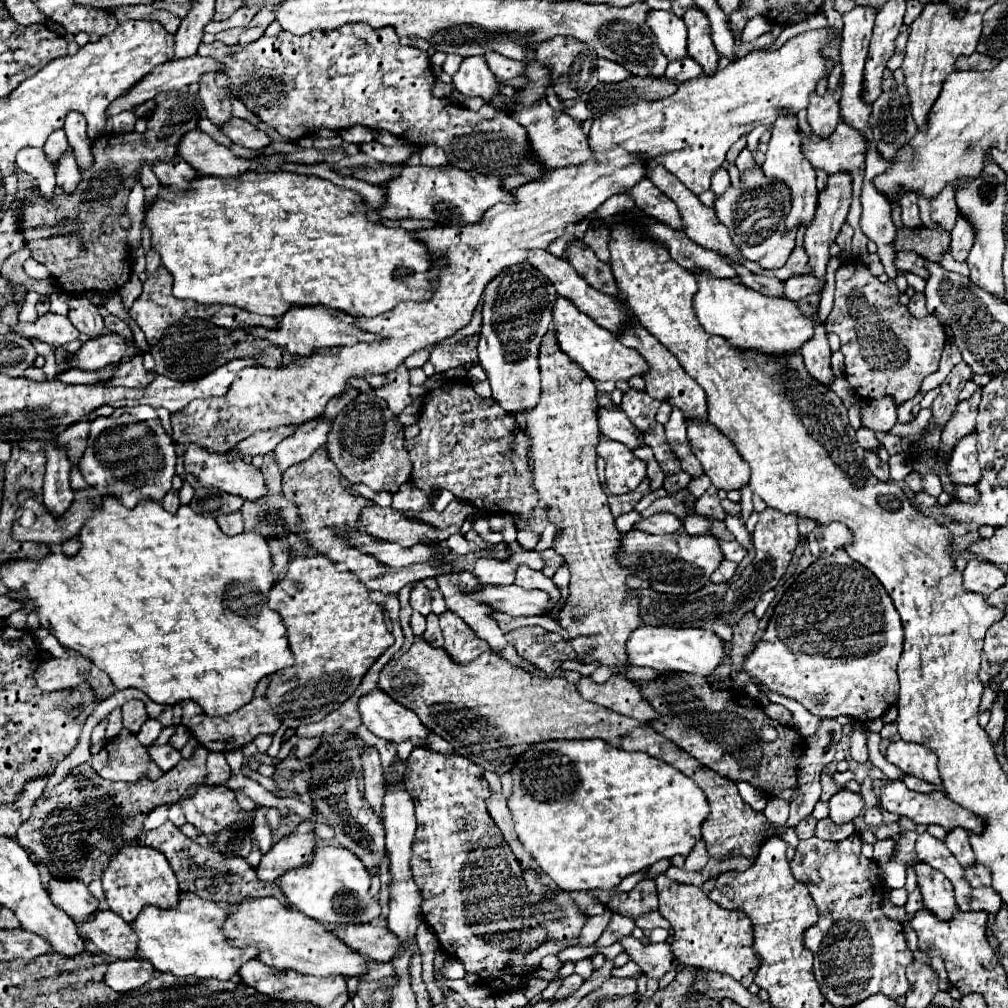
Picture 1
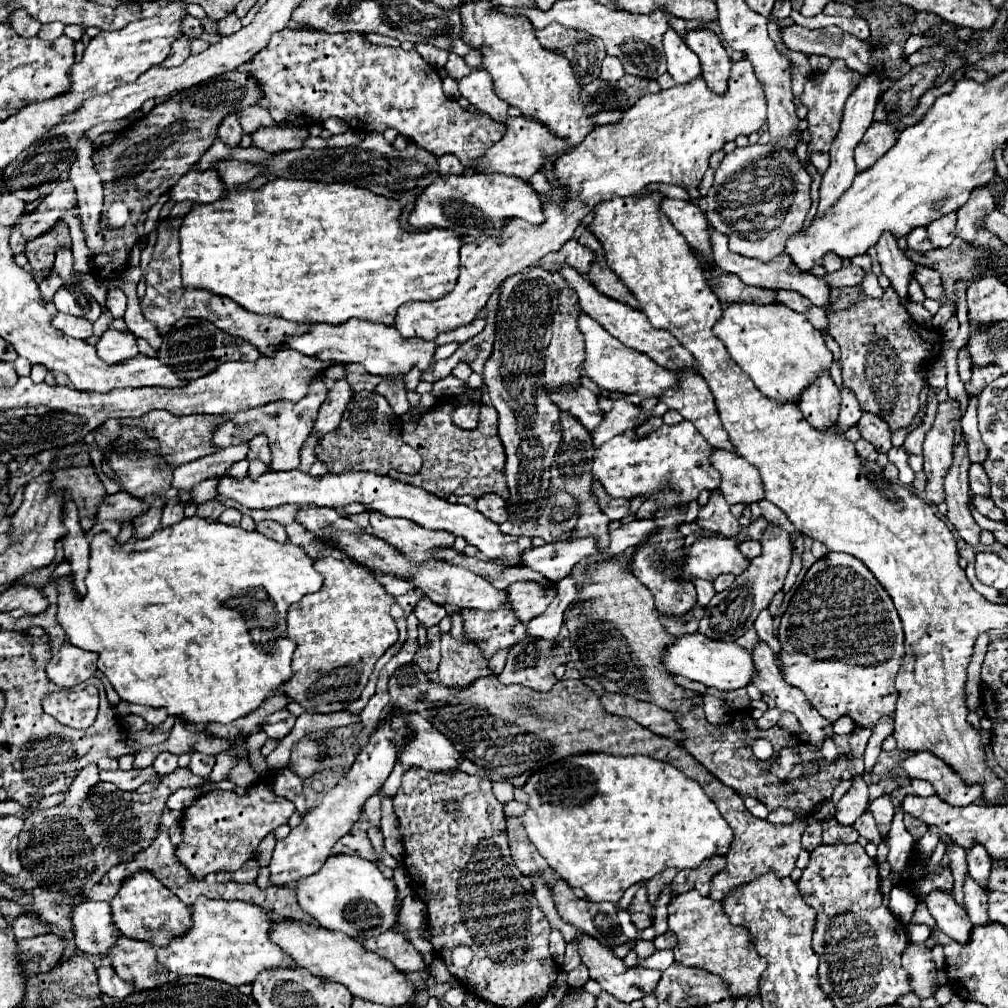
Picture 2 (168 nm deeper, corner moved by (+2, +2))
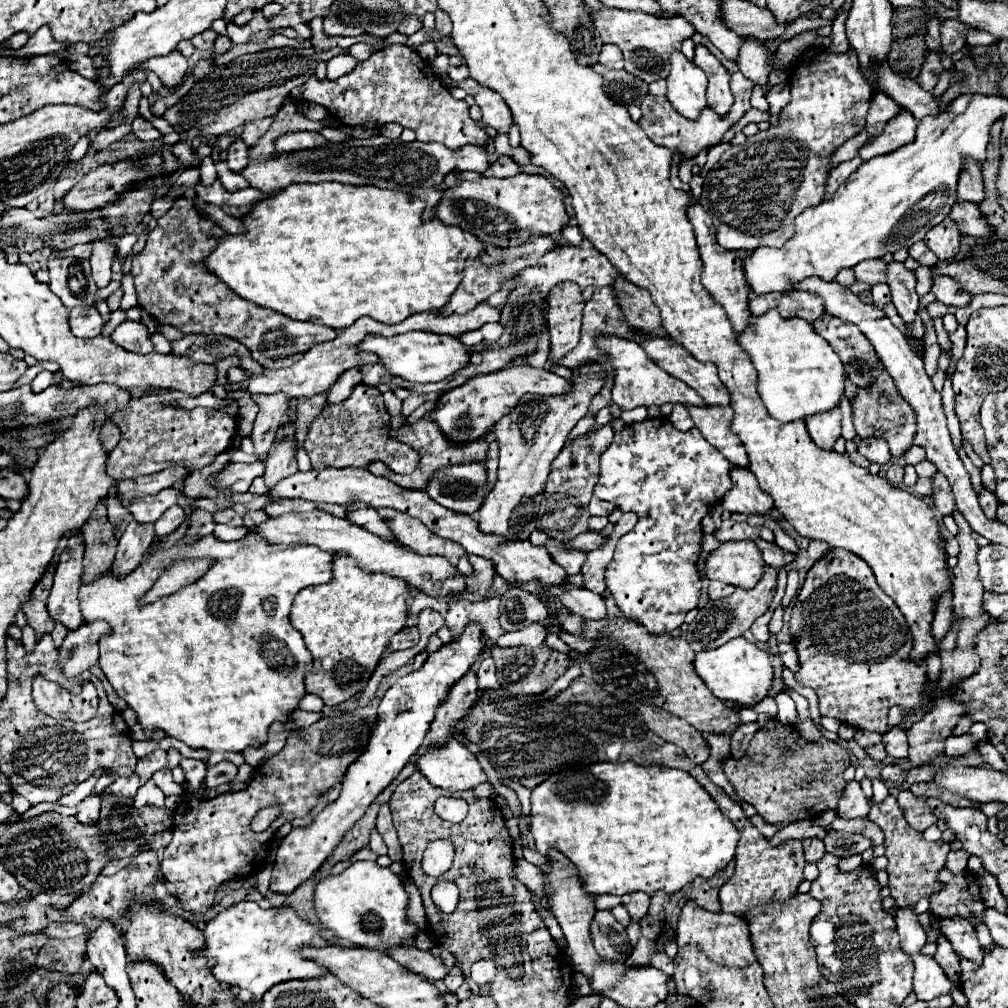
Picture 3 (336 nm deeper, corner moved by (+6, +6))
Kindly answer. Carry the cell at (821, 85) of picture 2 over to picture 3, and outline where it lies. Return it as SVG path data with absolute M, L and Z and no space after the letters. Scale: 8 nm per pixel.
M807 48L795 62L793 74L789 78L789 88L791 102L781 110L779 124L747 138L747 142L741 146L731 146L705 176L699 204L703 204L703 208L707 208L711 214L717 228L717 242L725 250L755 250L761 246L781 248L795 232L795 218L805 208L815 206L825 198L831 154L865 128L871 86L859 72L855 50L849 50L845 54L829 54L827 48Z

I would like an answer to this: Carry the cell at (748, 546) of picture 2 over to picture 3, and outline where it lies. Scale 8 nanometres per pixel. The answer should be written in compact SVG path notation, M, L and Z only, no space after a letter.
M757 540L757 546L759 546L761 554L763 554L763 560L765 560L769 566L777 568L777 570L783 568L783 566L787 566L787 564L791 564L791 562L795 560L795 554L783 552L777 544L769 544L769 542L765 542L765 540Z

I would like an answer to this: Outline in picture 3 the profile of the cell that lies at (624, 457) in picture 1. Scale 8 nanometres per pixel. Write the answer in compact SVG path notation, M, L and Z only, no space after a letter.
M647 418L615 432L611 446L601 454L601 474L593 494L623 512L635 512L639 516L637 526L621 536L615 556L605 570L607 590L625 618L635 620L653 634L669 634L679 628L687 612L697 606L701 596L701 574L697 570L703 538L701 520L709 516L711 508L731 490L731 470L731 462L715 450L701 432L695 428L681 432L667 418Z

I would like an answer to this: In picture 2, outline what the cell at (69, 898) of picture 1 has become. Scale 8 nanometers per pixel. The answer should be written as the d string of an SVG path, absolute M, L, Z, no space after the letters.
M85 900L73 904L69 916L73 924L75 944L81 952L103 956L103 952L107 952L107 944L111 944L111 940L119 936L119 930L111 920L111 908L107 902Z

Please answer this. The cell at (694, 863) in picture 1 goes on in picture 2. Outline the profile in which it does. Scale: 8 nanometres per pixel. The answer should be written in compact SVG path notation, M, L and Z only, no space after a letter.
M713 856L711 860L703 860L701 862L703 866L697 866L693 870L679 870L677 876L673 878L673 894L679 894L679 892L685 892L685 890L699 890L701 894L707 896L709 892L709 880L711 876L723 868L723 860L721 856Z

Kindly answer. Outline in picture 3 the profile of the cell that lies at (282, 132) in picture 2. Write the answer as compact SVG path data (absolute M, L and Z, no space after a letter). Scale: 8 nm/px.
M293 132L293 134L281 136L275 146L279 152L299 152L299 150L321 148L327 144L329 142L319 132Z

